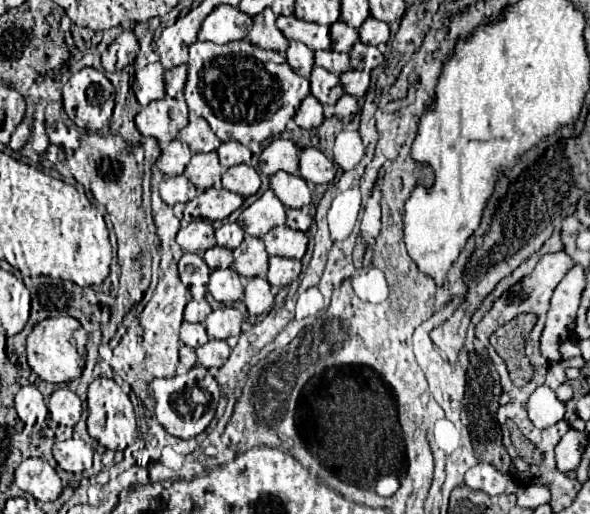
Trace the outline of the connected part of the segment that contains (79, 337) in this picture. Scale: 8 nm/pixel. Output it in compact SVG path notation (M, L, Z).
M71 316L45 318L27 336L27 362L31 370L45 382L65 384L81 376L85 368L87 332Z

